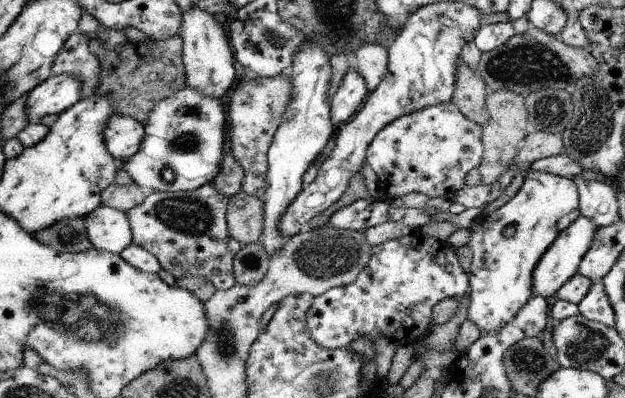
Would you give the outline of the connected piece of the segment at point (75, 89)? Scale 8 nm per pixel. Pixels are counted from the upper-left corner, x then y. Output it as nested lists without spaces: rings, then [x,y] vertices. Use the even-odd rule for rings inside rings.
[[[69,74],[51,76],[32,89],[26,97],[26,114],[30,122],[37,122],[45,115],[59,115],[81,100],[80,80]]]

